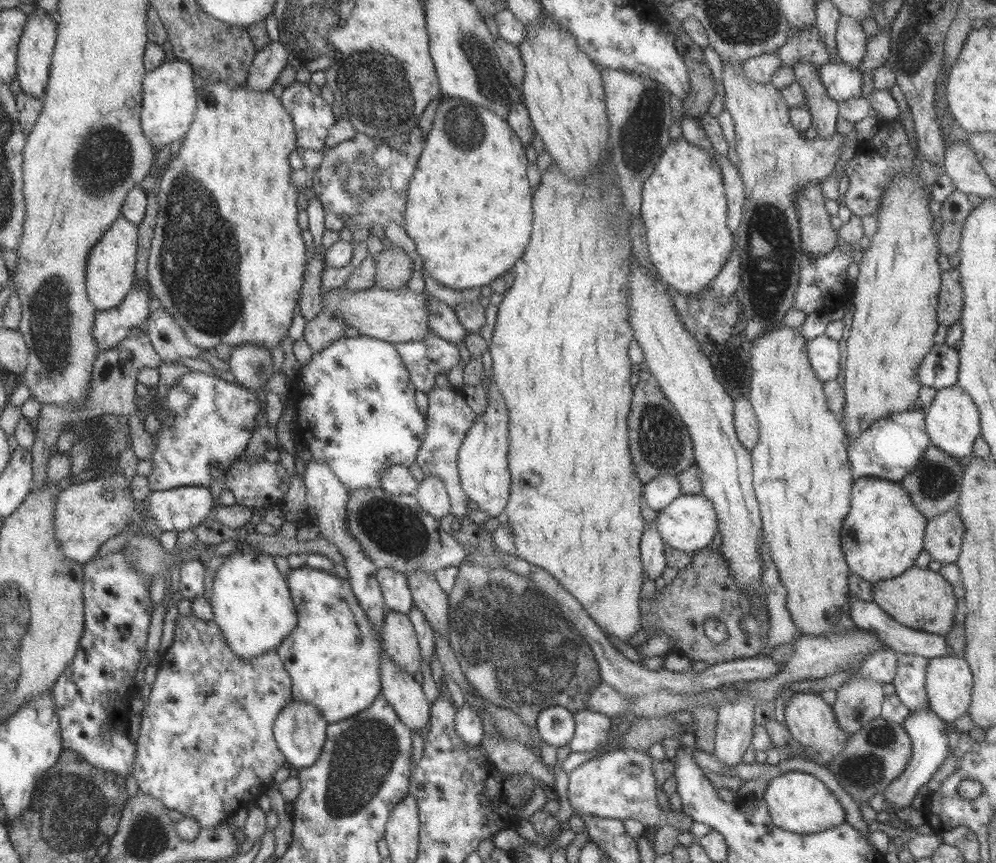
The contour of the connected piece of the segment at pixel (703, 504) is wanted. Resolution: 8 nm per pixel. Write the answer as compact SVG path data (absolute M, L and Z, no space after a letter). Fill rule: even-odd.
M681 493L663 510L658 511L655 522L665 546L669 545L671 548L690 554L707 547L715 536L718 526L713 504L701 493Z

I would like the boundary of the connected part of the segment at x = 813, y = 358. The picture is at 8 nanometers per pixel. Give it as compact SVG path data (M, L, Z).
M824 334L815 336L813 340L806 343L807 358L813 374L821 382L837 378L841 352L837 341L829 339Z

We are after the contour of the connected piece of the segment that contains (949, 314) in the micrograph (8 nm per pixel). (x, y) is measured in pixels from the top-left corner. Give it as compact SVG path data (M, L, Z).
M952 266L941 272L941 286L936 307L938 325L951 326L958 323L963 307L960 276L957 266Z

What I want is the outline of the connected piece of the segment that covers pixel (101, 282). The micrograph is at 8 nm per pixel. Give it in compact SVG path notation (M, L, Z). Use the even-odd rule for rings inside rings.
M119 215L112 225L101 235L101 238L91 247L87 255L85 269L85 291L87 299L93 305L96 312L103 312L117 307L125 295L129 293L129 289L134 286L135 275L134 266L136 263L136 252L138 247L138 228L132 222L127 222L125 217Z

